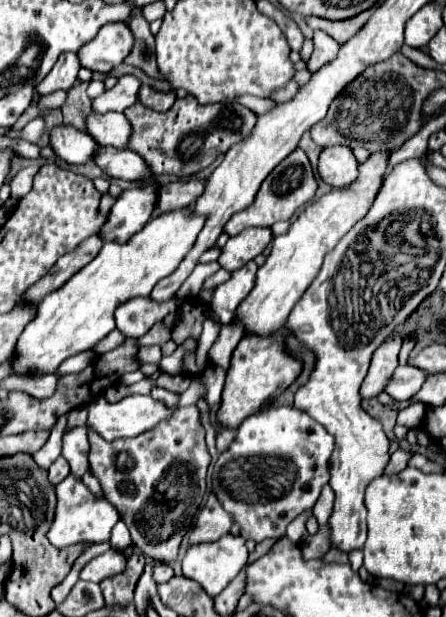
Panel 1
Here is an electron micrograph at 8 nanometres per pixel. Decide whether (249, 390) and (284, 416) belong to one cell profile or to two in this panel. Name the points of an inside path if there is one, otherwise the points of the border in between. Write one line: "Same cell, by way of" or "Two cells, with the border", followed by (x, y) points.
Two cells, with the border (236, 430), (247, 417), (252, 417), (266, 406), (272, 405)

